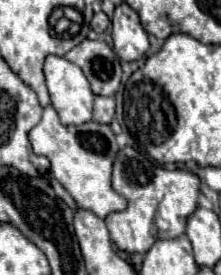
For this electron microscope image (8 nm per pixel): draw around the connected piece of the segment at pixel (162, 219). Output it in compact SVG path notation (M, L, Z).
M133 147L119 149L113 161L113 189L127 199L127 209L107 215L105 223L111 241L121 251L147 253L155 241L183 235L187 217L197 209L197 199L201 195L199 183L199 177L191 171L169 171Z

